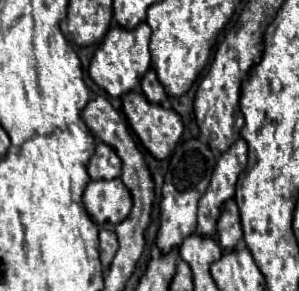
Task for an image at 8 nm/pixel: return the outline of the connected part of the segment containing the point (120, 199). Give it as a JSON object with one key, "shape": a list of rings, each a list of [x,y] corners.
{"shape":[[[119,178],[89,182],[83,192],[83,206],[95,224],[119,224],[131,212],[131,194]]]}

